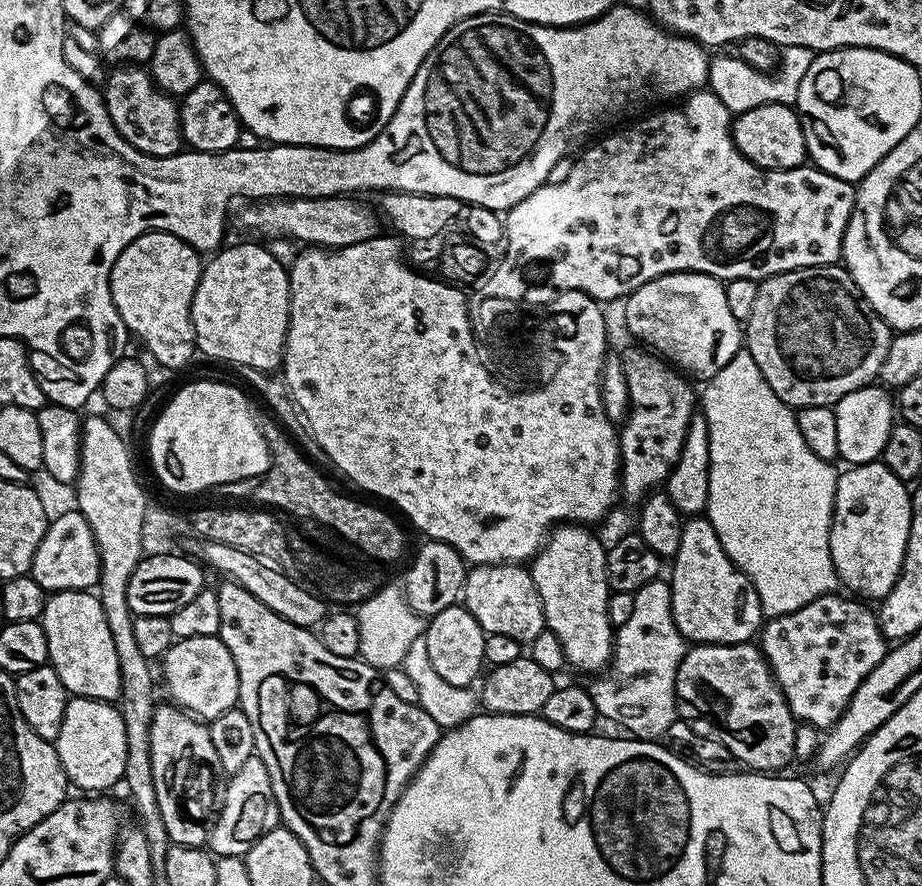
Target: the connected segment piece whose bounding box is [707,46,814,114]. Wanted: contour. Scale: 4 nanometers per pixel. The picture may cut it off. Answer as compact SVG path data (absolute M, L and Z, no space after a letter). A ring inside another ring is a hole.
M790 46L781 51L780 69L771 76L768 72L755 72L744 60L735 60L732 56L720 56L708 66L707 87L718 98L722 98L722 106L733 114L750 110L756 104L791 104L798 98L798 86L802 86L802 78L806 78L806 70L814 55L806 46Z

